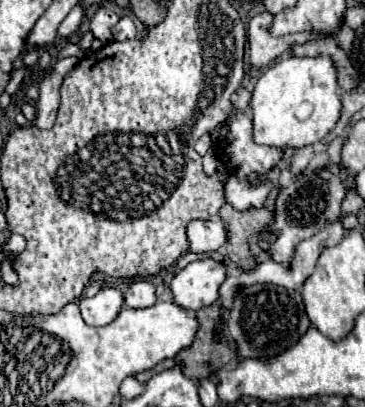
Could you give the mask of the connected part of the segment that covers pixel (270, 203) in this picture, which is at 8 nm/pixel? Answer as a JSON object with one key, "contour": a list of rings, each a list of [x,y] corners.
{"contour":[[[280,169],[270,171],[268,177],[274,181],[274,189],[266,201],[266,207],[248,209],[246,213],[238,213],[232,205],[222,205],[222,209],[220,209],[220,217],[224,219],[224,223],[228,227],[228,243],[226,243],[228,257],[232,263],[236,263],[246,273],[256,269],[256,259],[250,251],[248,237],[268,231],[270,225],[274,223],[274,201],[278,197]]]}

